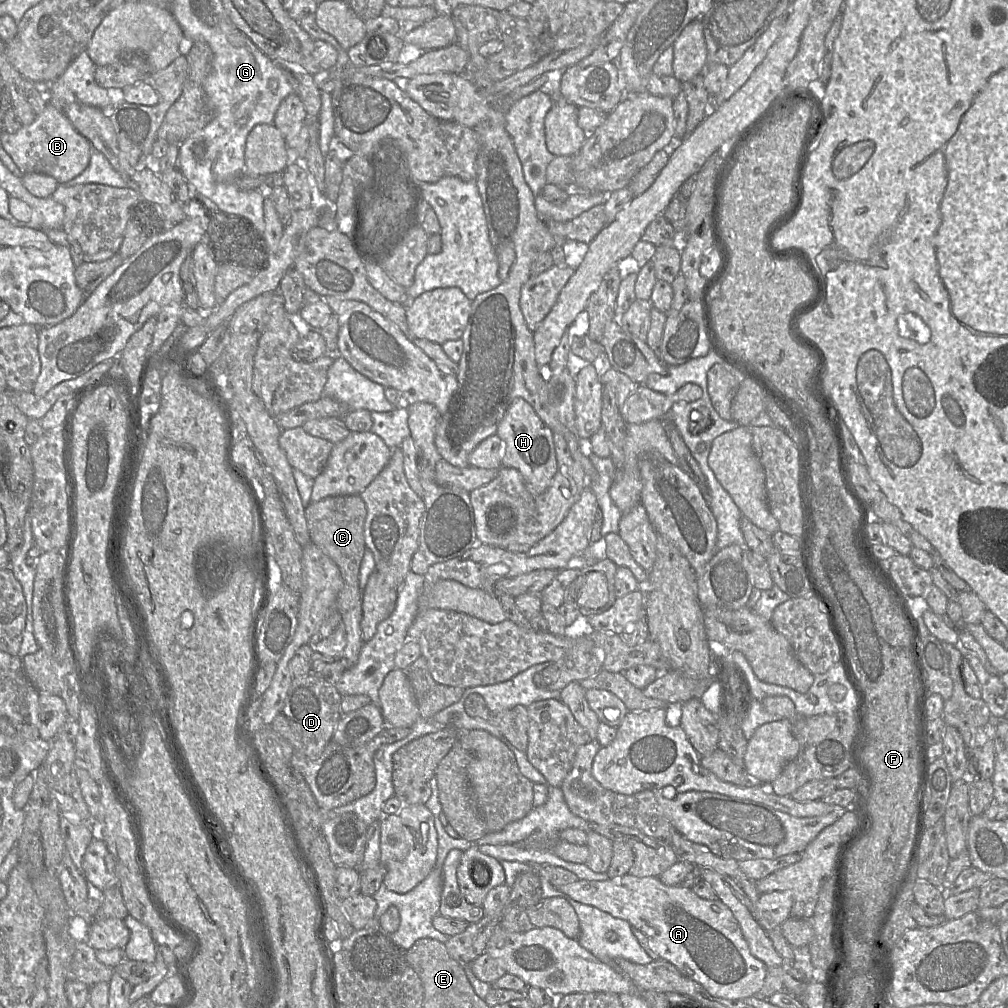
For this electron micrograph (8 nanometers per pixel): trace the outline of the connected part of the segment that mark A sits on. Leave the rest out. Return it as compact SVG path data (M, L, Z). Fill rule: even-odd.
M630 873L605 881L577 880L556 889L576 902L593 906L629 922L647 936L650 948L660 959L673 964L681 974L702 985L711 996L744 1000L756 995L764 984L768 974L766 965L751 954L738 921L728 906L719 899L703 899L691 888L669 886L663 884L659 877L637 877Z

